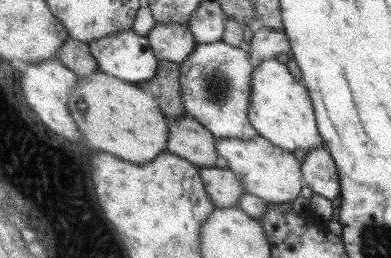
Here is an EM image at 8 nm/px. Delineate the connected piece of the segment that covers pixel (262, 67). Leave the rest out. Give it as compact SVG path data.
M277 59L255 63L254 67L249 119L257 134L292 152L302 149L308 153L318 145L326 145L317 125L313 100L303 82L296 82L288 66Z

